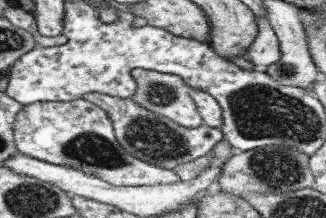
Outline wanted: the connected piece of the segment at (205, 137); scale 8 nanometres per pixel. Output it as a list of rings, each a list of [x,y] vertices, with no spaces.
[[[92,92],[86,93],[82,98],[101,107],[108,114],[118,143],[130,155],[156,167],[174,170],[177,165],[210,153],[218,142],[224,140],[220,128],[204,123],[197,128],[182,127],[167,117],[140,107],[131,97],[120,99],[105,93]]]

